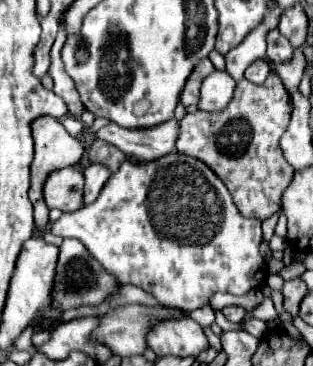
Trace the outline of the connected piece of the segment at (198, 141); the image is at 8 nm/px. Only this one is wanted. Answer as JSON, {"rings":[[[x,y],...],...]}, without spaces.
{"rings":[[[274,73],[262,85],[242,79],[236,85],[234,99],[224,111],[196,111],[180,121],[176,149],[208,163],[232,193],[238,211],[244,217],[262,221],[280,209],[282,193],[294,177],[294,169],[286,163],[280,151],[280,137],[288,129],[290,115],[290,95]]]}

